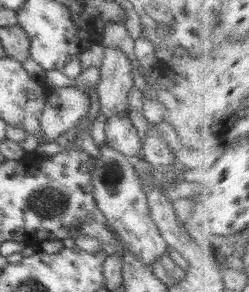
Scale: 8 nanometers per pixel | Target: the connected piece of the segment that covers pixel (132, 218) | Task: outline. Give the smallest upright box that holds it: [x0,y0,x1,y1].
[91,144,169,267]

